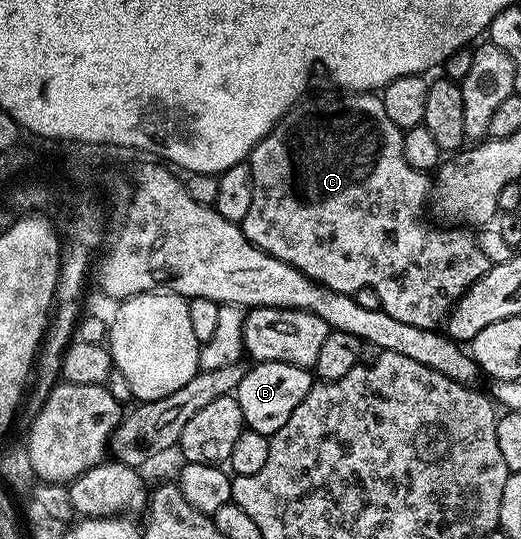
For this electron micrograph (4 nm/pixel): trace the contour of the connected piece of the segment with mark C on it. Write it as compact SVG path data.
M336 93L340 95L316 95L313 99L309 97L301 98L300 102L296 104L292 110L287 111L280 120L274 125L272 130L265 139L260 142L252 150L250 156L250 166L252 168L252 180L254 181L254 201L250 201L250 213L246 213L246 217L243 221L244 236L256 246L258 249L262 249L266 253L270 253L274 257L278 257L282 261L286 261L290 265L294 265L294 269L298 269L302 273L306 273L306 277L310 277L315 283L322 284L326 289L334 289L338 293L343 295L355 296L358 289L374 289L374 293L378 293L378 301L380 302L381 308L386 313L390 313L390 317L394 317L398 321L406 321L406 325L418 325L419 327L430 327L433 329L439 328L441 324L448 318L449 311L455 307L456 302L464 296L466 289L470 289L474 285L474 281L478 281L478 277L482 277L487 273L489 269L489 261L486 257L486 253L482 253L482 245L480 244L479 238L475 234L471 235L471 230L465 229L460 225L437 225L435 222L427 223L424 220L424 206L429 206L430 200L434 195L434 183L431 178L425 172L414 169L414 165L410 165L406 161L404 156L404 131L398 125L394 125L394 121L390 121L390 117L386 117L386 109L384 108L384 100L379 94L376 93Z

